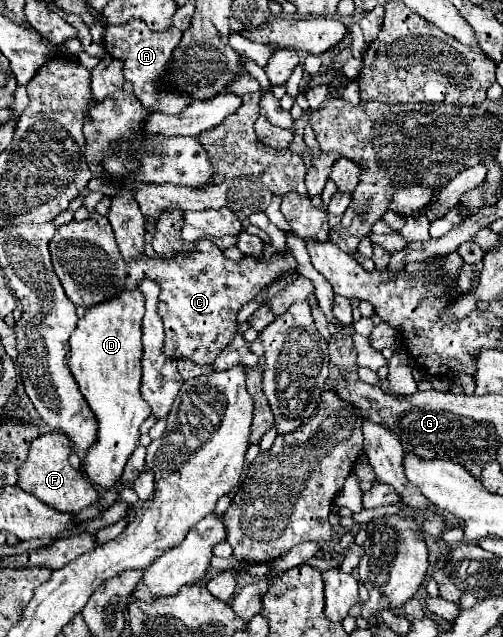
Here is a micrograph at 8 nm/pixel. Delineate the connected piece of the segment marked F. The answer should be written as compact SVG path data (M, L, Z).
M46 432L40 434L32 444L26 462L18 470L18 486L40 498L44 504L60 510L60 512L74 512L78 514L80 510L88 508L90 504L96 504L100 500L98 490L88 482L88 478L80 472L74 470L68 464L68 456L72 452L72 442L66 438L64 432Z

